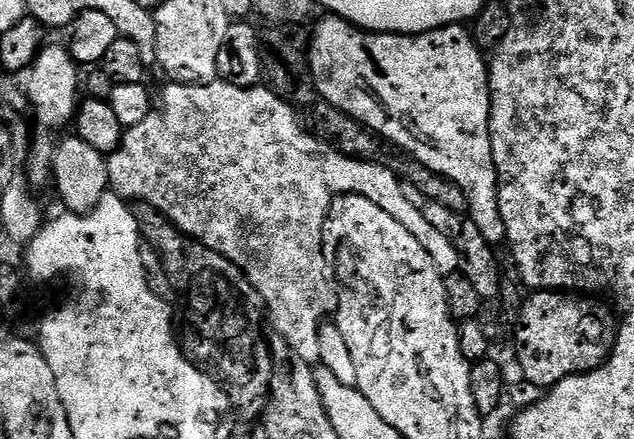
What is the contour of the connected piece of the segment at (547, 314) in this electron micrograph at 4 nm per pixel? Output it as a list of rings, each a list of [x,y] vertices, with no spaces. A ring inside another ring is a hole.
[[[540,290],[530,297],[519,314],[519,327],[515,330],[515,354],[525,381],[550,388],[574,374],[596,370],[611,357],[617,321],[602,301],[557,290]]]

